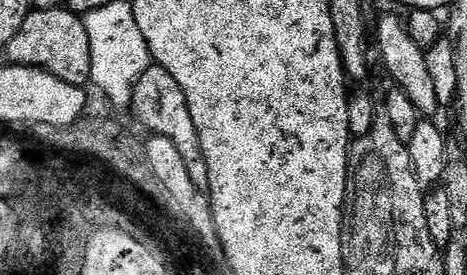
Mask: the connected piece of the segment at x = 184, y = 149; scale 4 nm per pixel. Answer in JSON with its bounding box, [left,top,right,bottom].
[131,63,209,190]

